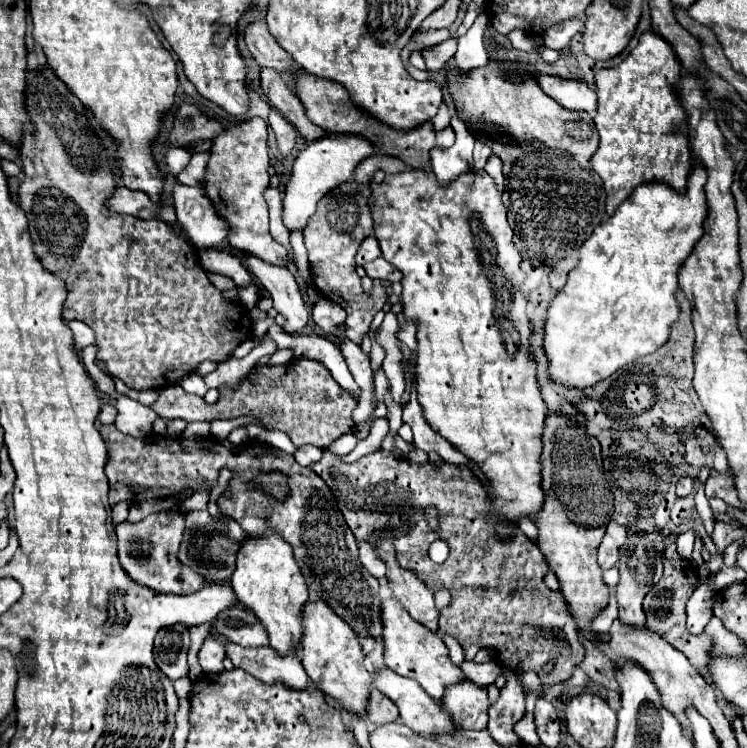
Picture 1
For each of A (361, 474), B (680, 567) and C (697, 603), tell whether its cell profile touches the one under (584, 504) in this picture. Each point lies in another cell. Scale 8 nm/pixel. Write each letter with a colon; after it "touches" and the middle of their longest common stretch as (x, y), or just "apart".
A: touches (570, 613)
B: apart
C: apart

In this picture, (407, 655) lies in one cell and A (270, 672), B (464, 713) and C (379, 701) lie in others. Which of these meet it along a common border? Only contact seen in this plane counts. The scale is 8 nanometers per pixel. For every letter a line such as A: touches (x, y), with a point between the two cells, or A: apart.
A: apart
B: touches (451, 685)
C: apart

